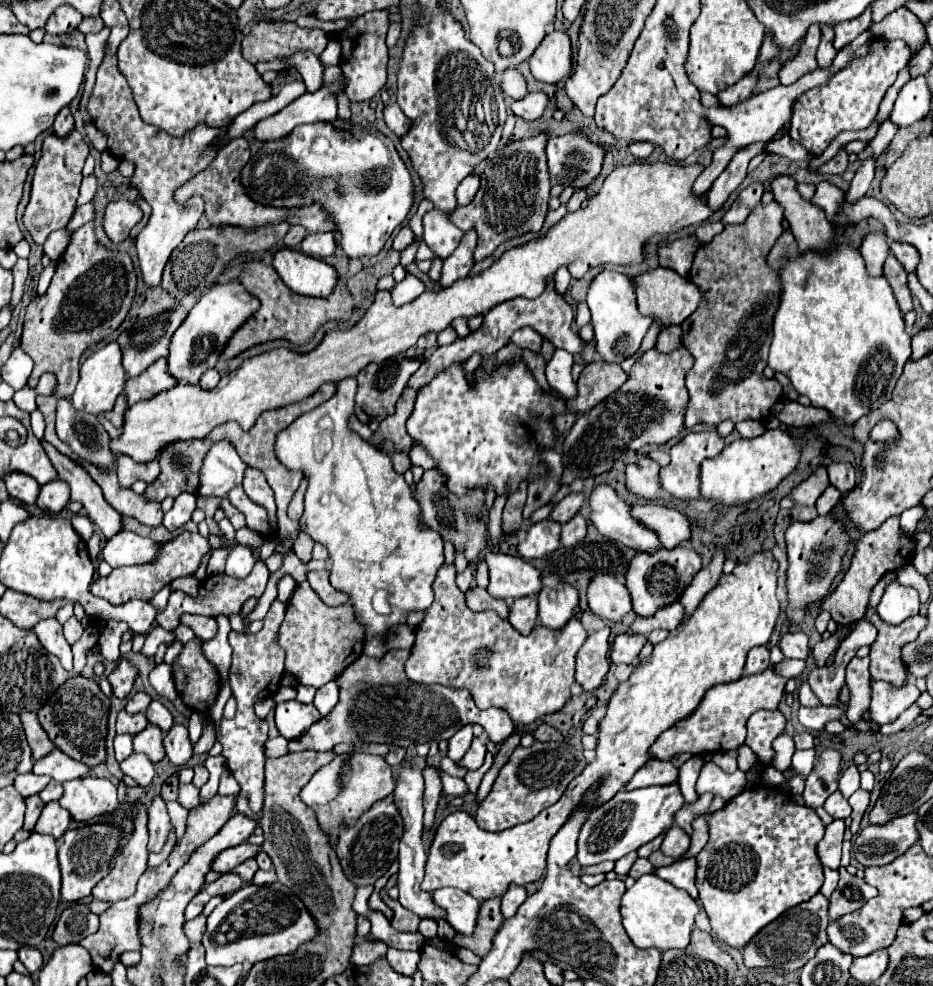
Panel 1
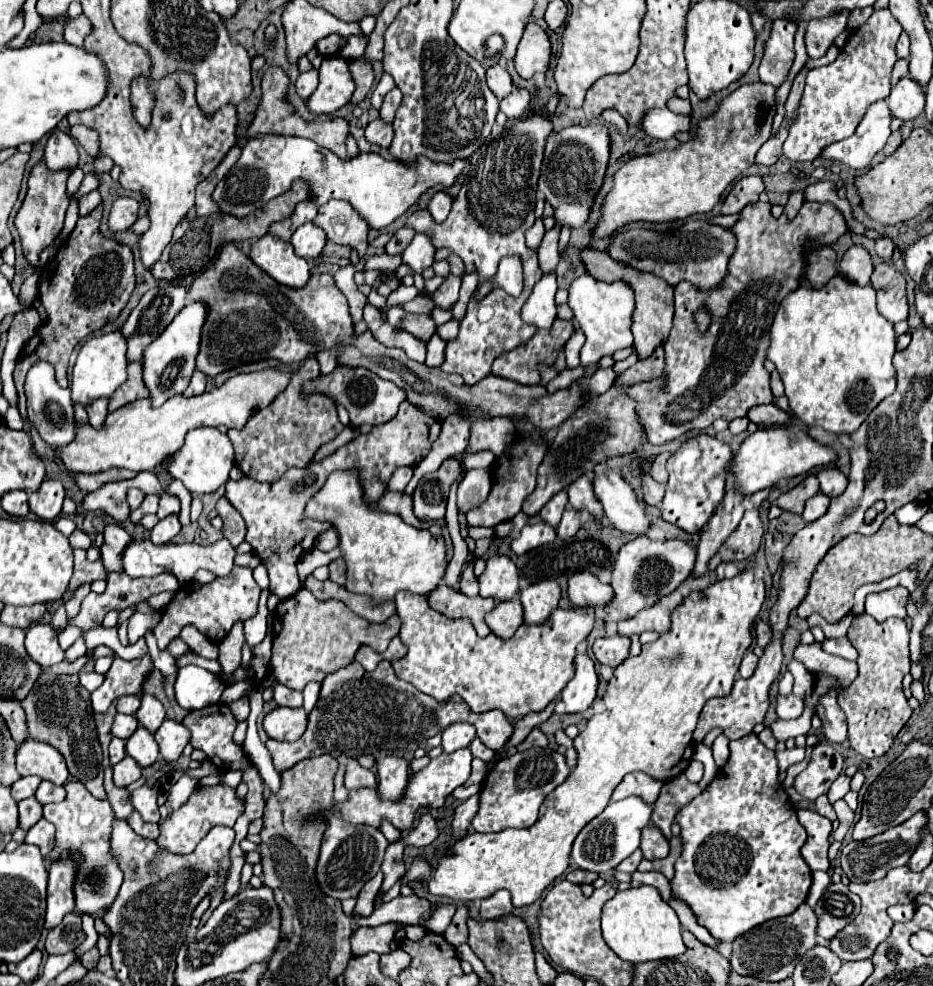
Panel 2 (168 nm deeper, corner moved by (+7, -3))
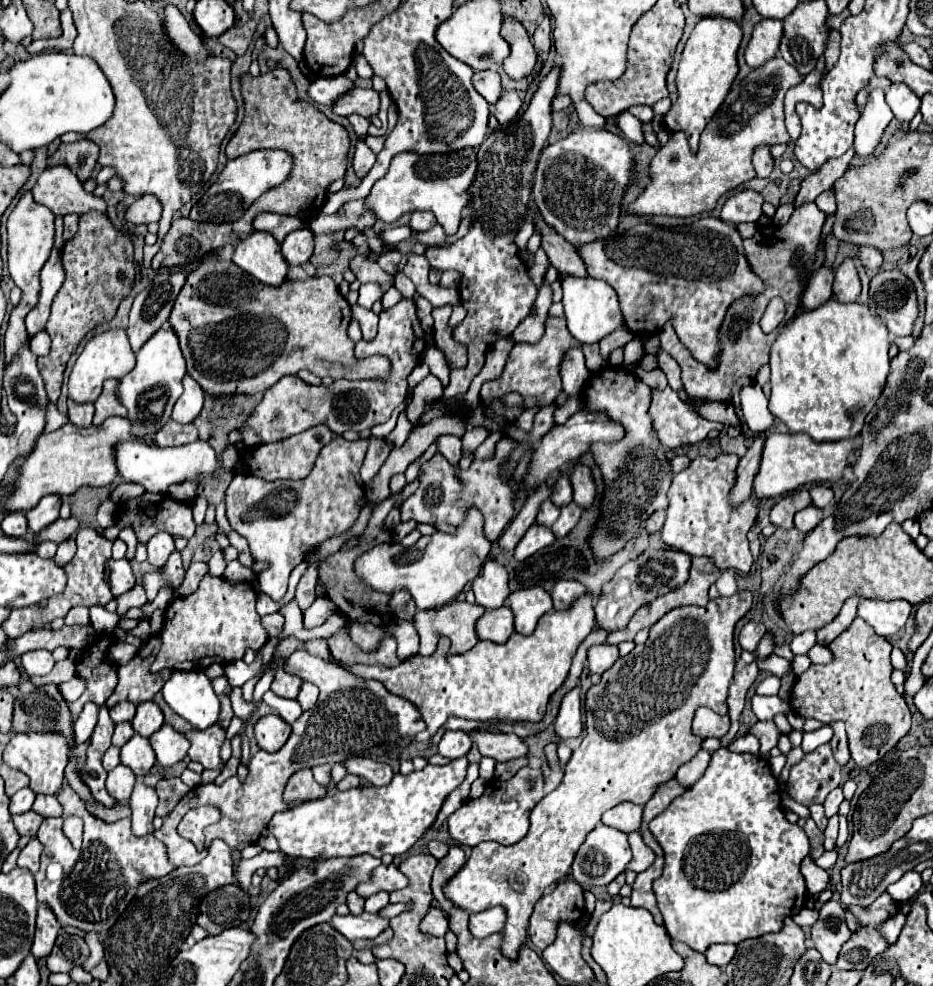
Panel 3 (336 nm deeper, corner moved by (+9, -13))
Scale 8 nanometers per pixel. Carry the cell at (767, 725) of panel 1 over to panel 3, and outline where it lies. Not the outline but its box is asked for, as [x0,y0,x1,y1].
[649,747,811,953]

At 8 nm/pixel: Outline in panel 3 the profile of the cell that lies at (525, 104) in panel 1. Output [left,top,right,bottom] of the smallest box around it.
[493,91,523,123]

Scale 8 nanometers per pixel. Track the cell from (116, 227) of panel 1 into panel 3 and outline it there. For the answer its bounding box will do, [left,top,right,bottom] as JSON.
[125,195,161,225]

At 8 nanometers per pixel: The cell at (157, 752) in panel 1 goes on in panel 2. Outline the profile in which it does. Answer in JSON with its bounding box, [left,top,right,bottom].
[125,725,159,767]

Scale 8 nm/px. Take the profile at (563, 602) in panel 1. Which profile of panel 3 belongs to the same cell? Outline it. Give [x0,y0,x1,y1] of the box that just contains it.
[509,587,553,635]

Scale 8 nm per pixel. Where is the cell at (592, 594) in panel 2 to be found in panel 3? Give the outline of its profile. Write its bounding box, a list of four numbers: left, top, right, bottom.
[553,581,591,609]

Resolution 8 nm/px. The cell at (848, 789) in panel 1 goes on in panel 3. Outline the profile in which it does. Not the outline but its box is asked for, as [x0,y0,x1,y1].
[825,787,843,817]

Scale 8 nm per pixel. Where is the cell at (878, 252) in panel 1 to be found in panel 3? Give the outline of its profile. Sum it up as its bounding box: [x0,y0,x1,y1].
[833,259,861,303]

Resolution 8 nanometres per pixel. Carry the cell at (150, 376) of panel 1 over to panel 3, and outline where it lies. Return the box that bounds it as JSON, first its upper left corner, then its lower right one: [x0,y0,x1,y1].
[93,379,127,425]

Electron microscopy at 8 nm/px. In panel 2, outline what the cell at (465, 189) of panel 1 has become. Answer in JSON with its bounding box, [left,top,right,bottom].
[427,191,453,223]

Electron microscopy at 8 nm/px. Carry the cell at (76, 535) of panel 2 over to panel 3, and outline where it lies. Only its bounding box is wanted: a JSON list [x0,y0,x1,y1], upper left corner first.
[55,537,75,565]

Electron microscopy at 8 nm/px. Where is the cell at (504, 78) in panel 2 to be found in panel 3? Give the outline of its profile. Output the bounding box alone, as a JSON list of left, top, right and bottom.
[473,71,501,105]

